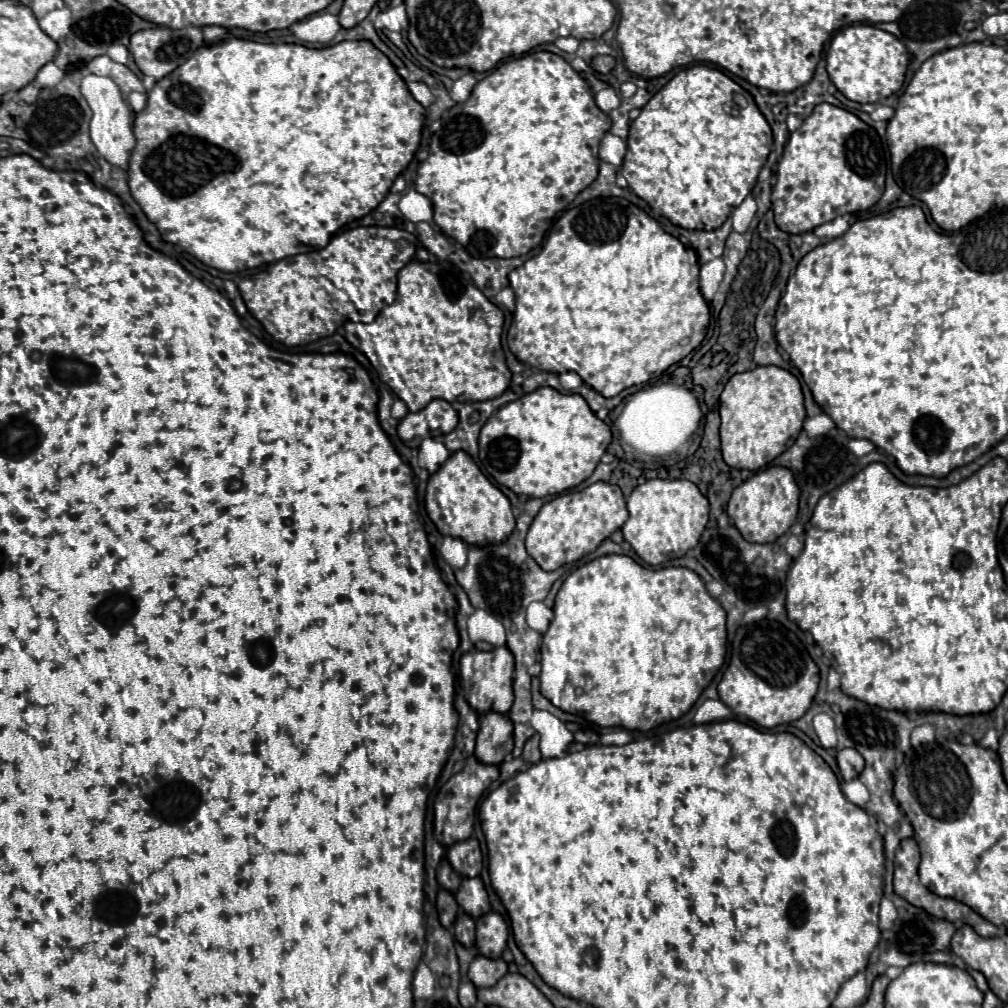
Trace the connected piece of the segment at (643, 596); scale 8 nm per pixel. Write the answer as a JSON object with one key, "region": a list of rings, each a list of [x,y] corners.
{"region":[[[610,554],[610,556],[602,556],[596,558],[588,564],[584,564],[582,568],[578,568],[576,572],[572,572],[560,592],[556,594],[556,604],[554,604],[554,620],[548,628],[548,632],[544,634],[542,640],[542,650],[540,650],[540,664],[542,664],[542,672],[540,672],[540,692],[560,710],[570,712],[570,714],[578,714],[598,726],[620,726],[626,730],[652,730],[664,722],[670,720],[678,720],[680,716],[684,716],[694,702],[698,700],[698,696],[704,692],[704,688],[710,684],[710,680],[714,678],[716,670],[722,668],[726,658],[726,612],[720,606],[720,602],[716,598],[712,598],[704,586],[704,582],[700,580],[700,576],[688,568],[660,568],[660,570],[650,570],[640,566],[638,562],[634,562],[628,556],[618,556],[618,554]]]}

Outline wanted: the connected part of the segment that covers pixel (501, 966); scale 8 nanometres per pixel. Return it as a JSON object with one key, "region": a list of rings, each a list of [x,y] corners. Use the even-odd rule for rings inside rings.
{"region":[[[476,956],[468,970],[468,978],[476,988],[492,988],[506,974],[508,974],[508,966],[502,958],[490,960],[484,956]]]}

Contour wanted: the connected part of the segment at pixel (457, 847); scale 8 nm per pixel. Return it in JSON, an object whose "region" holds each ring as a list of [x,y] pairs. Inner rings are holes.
{"region":[[[470,838],[454,844],[448,850],[448,862],[462,878],[476,878],[482,870],[482,852],[478,840]]]}

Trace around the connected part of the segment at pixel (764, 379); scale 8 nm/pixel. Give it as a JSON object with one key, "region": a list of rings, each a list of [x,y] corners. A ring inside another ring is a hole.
{"region":[[[758,366],[734,374],[720,396],[720,418],[724,462],[738,470],[758,472],[788,450],[802,430],[806,410],[800,382],[794,374],[778,366]]]}

